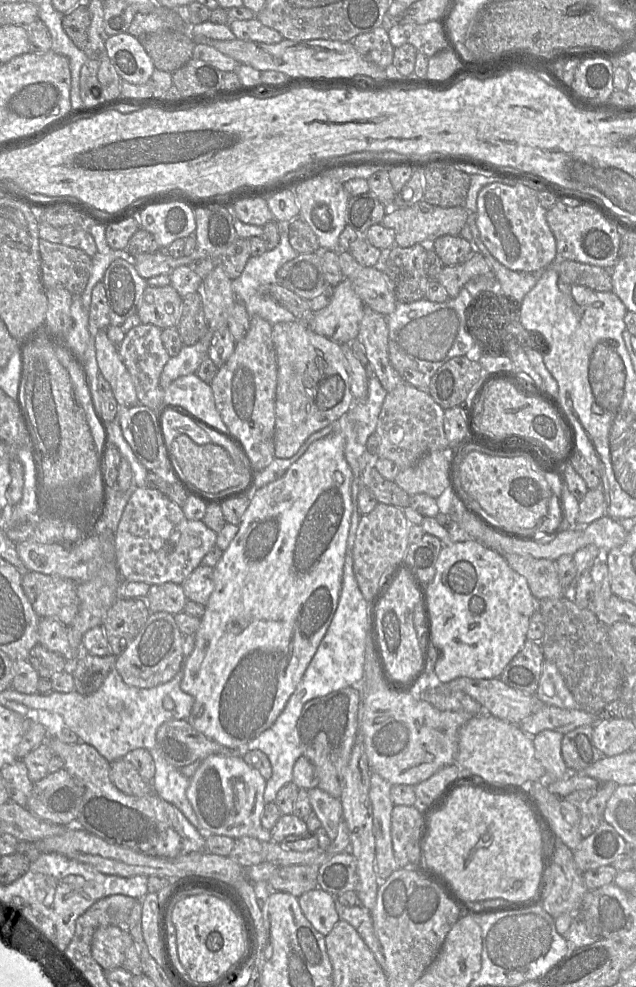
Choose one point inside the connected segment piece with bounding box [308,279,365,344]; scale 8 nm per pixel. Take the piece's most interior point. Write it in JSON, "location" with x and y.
{"location":[340,320]}

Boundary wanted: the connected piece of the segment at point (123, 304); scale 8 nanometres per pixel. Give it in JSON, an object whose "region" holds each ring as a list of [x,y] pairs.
{"region":[[[116,258],[108,266],[102,280],[109,306],[110,326],[121,326],[124,321],[137,314],[147,279],[141,277],[130,258]]]}

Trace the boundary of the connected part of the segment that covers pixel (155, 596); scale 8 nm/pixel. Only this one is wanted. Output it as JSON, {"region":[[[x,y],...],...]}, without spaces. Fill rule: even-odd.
{"region":[[[163,583],[151,585],[146,602],[151,613],[167,612],[175,615],[184,611],[187,597],[181,584]]]}

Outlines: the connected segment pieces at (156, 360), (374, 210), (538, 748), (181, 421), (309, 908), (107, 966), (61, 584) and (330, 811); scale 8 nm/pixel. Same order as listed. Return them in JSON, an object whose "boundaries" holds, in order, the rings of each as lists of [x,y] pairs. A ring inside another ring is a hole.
{"boundaries":[[[[140,323],[125,333],[118,347],[118,354],[135,386],[138,402],[152,410],[156,410],[164,402],[165,389],[160,385],[160,376],[170,358],[162,343],[161,331],[155,325]]],[[[372,192],[352,196],[346,209],[346,223],[360,236],[364,236],[368,228],[382,222],[386,215],[386,207]]],[[[543,730],[532,737],[536,755],[545,768],[545,783],[565,779],[570,773],[561,753],[563,734]]],[[[165,409],[163,411],[162,431],[166,446],[172,457],[174,457],[172,442],[181,434],[186,434],[198,445],[208,444],[211,440],[206,431],[198,423],[174,409]]],[[[319,887],[303,893],[298,901],[305,917],[323,936],[328,935],[340,920],[334,896]]],[[[100,927],[93,935],[91,952],[105,971],[113,970],[122,967],[131,945],[133,939],[125,927]]],[[[28,570],[22,575],[21,585],[41,619],[55,618],[67,626],[75,618],[79,609],[77,582]]],[[[318,787],[307,790],[312,810],[318,816],[322,827],[331,841],[335,840],[338,825],[343,819],[342,803]]]]}

